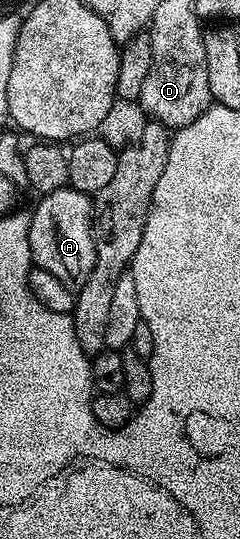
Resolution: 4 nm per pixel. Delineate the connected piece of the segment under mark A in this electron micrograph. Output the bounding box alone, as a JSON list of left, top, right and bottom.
[30,185,94,289]

